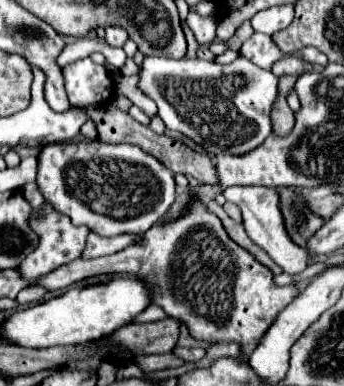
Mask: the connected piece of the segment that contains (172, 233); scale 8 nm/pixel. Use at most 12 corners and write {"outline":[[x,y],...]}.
{"outline":[[203,202],[143,244],[39,276],[147,278],[193,338],[245,356],[299,294]]}

